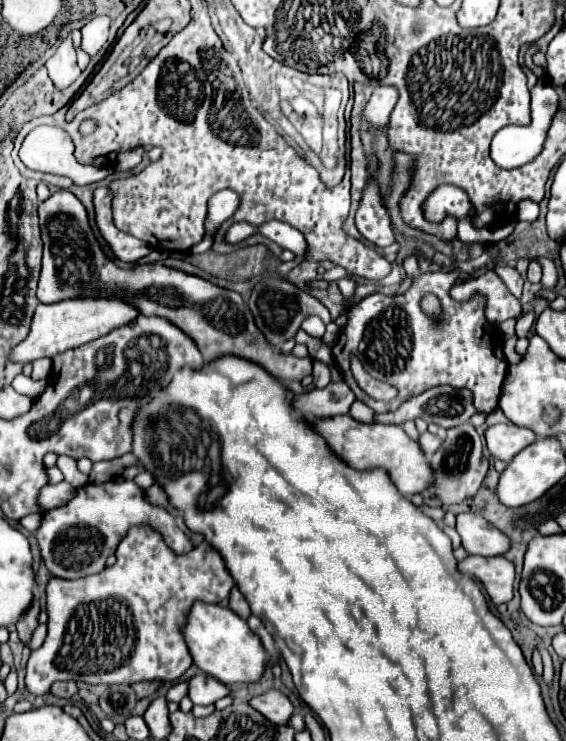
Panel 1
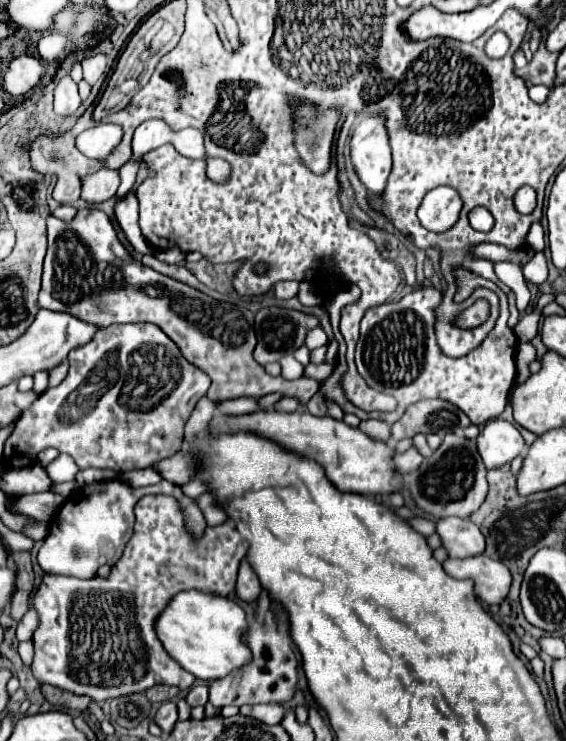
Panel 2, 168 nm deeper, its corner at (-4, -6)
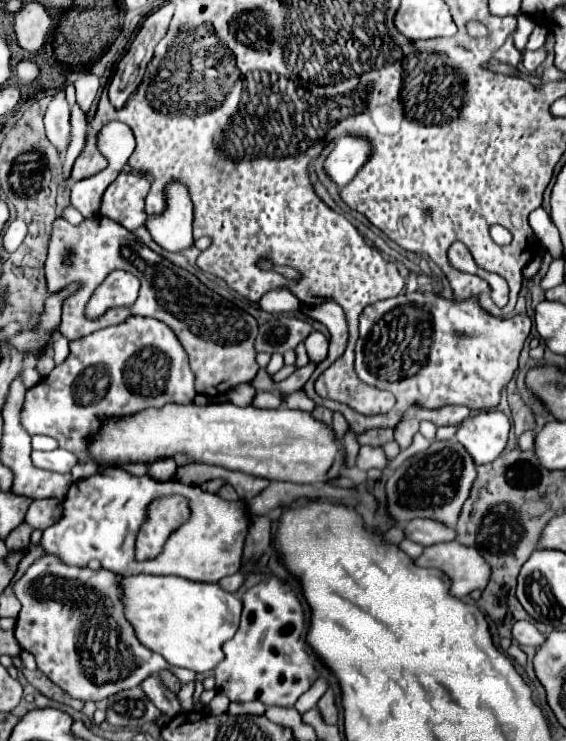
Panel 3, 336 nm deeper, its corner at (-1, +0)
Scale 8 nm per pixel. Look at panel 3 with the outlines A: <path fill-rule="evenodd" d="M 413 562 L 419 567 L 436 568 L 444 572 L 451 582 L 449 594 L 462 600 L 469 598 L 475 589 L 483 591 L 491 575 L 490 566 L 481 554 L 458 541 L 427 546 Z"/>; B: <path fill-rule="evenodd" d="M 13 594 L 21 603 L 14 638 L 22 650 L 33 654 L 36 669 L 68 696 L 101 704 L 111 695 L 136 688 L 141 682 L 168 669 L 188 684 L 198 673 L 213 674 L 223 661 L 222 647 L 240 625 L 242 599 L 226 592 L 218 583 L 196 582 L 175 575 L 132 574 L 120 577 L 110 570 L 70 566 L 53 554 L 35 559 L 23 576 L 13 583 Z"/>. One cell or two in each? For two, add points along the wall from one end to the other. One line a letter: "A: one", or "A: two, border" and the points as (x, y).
A: one
B: two, border (120, 577), (118, 588), (122, 613), (135, 636), (171, 665), (197, 673)

